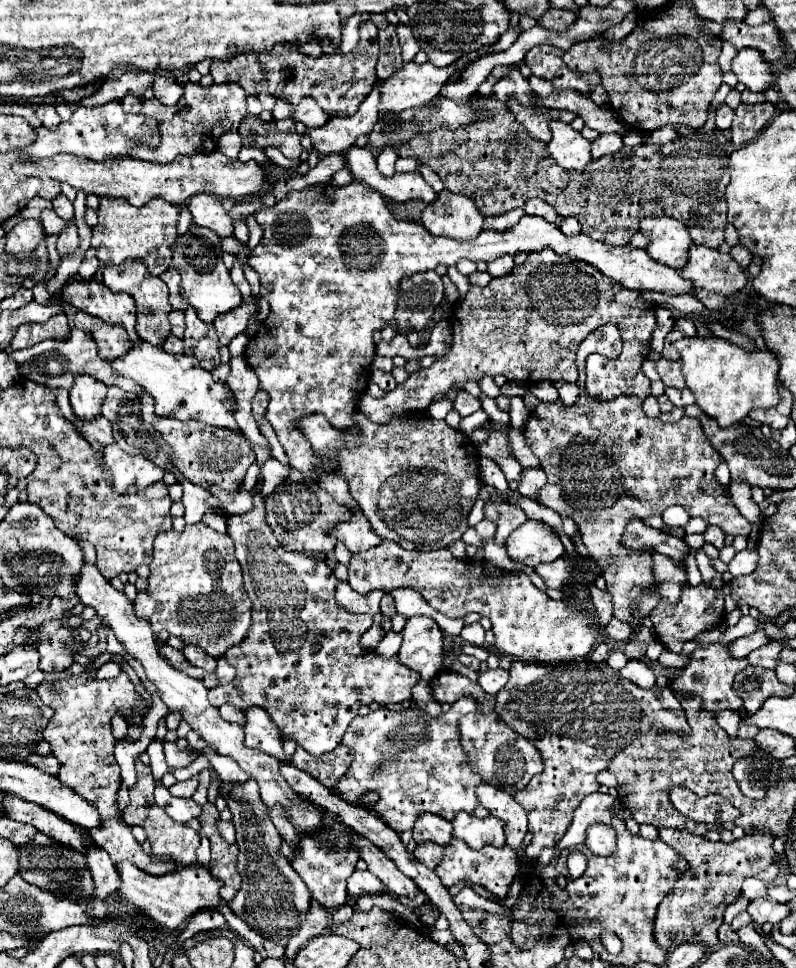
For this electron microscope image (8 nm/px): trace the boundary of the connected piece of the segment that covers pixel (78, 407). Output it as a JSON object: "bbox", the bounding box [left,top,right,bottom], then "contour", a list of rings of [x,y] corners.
{"bbox":[70,376,108,422],"contour":[[[78,376],[70,390],[70,404],[74,408],[74,414],[88,422],[98,418],[102,402],[106,398],[106,390],[108,388],[102,382],[90,376]]]}

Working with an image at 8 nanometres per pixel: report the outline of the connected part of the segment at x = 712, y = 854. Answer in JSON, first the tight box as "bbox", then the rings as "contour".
{"bbox":[654,830,780,950],"contour":[[[662,830],[660,838],[670,844],[689,866],[674,880],[672,892],[668,892],[668,896],[660,902],[656,912],[654,936],[656,944],[664,950],[672,950],[684,942],[698,942],[714,948],[714,944],[718,944],[716,932],[724,920],[724,910],[732,898],[738,898],[744,878],[754,876],[770,882],[778,872],[780,858],[772,850],[774,838],[770,834],[746,834],[732,844],[710,842],[704,836],[696,836],[686,830]]]}

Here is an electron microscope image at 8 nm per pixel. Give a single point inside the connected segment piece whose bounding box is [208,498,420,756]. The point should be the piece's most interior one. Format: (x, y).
(301, 660)

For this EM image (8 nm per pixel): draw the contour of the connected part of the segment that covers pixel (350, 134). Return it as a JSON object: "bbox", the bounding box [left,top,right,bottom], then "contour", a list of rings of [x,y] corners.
{"bbox":[308,86,380,156],"contour":[[[374,86],[374,90],[364,98],[356,114],[330,118],[328,124],[308,130],[316,150],[322,156],[344,154],[360,134],[368,134],[372,130],[374,122],[378,120],[378,102],[380,90],[378,86]]]}

